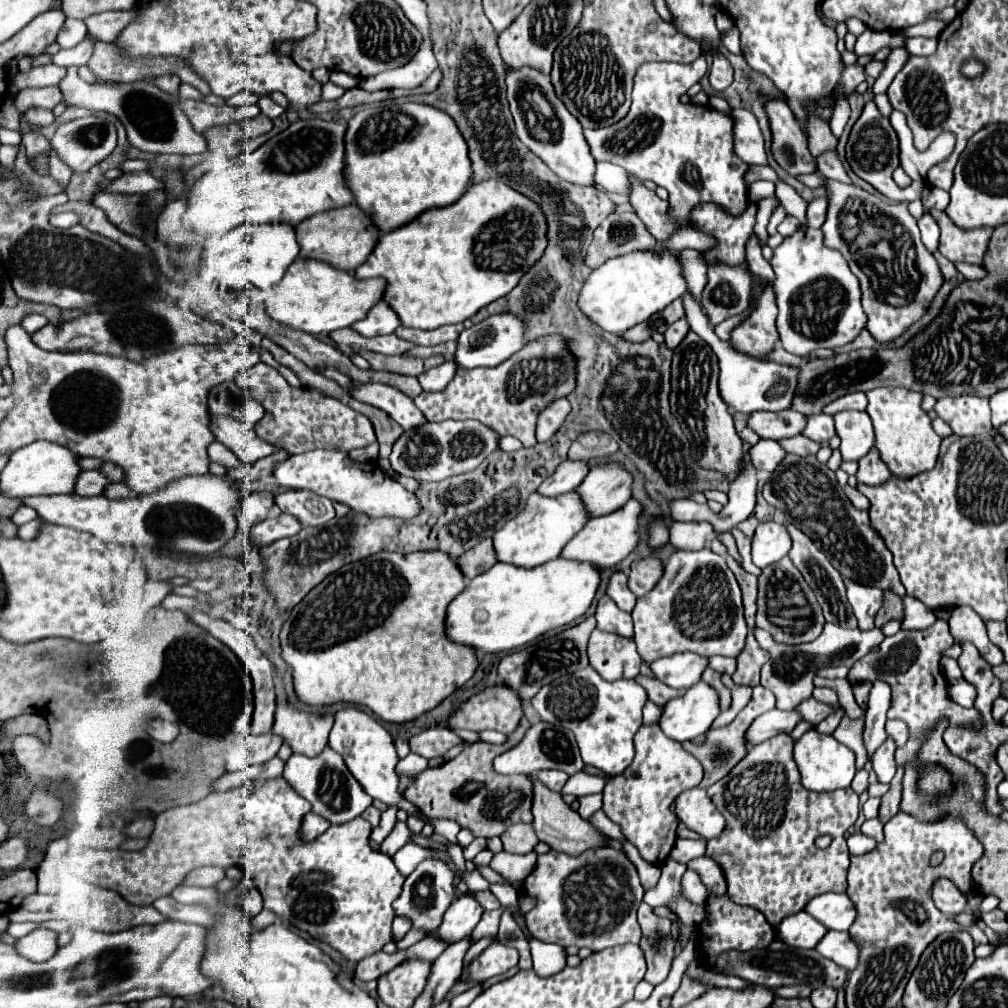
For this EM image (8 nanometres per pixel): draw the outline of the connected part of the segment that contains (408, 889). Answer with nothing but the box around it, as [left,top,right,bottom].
[394,857,454,933]

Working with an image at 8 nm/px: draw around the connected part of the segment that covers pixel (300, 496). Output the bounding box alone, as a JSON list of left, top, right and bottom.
[274,489,334,525]

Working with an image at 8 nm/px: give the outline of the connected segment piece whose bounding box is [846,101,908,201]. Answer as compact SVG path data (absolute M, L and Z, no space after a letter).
M868 101L864 105L862 115L858 117L858 121L854 123L850 137L848 137L848 145L846 145L846 161L850 163L852 171L868 181L874 189L878 189L884 197L892 199L892 201L906 201L908 195L904 189L900 189L894 179L892 179L892 171L900 165L898 161L898 139L896 133L890 125L890 121L886 117L882 117L874 105L874 101Z

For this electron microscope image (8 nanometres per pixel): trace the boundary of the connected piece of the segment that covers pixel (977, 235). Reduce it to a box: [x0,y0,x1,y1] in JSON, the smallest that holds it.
[926,209,994,265]

